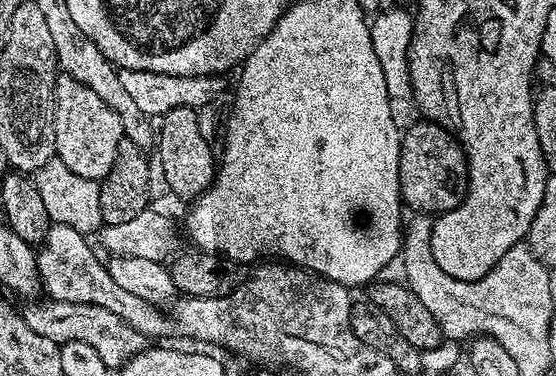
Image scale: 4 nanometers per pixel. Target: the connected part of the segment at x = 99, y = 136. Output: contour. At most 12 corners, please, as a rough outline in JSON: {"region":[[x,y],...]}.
{"region":[[58,73],[55,156],[100,182],[123,137],[91,88]]}

